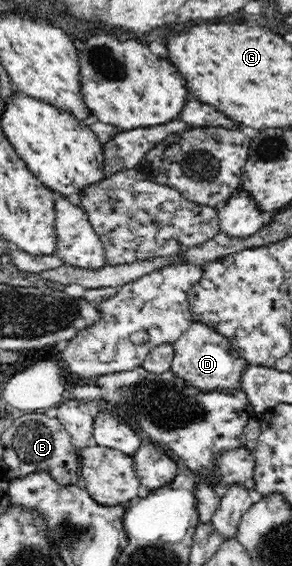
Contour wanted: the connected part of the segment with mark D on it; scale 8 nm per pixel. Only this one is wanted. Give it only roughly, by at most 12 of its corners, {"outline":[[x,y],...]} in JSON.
{"outline":[[193,322],[175,341],[173,372],[200,389],[238,387],[248,361]]}

